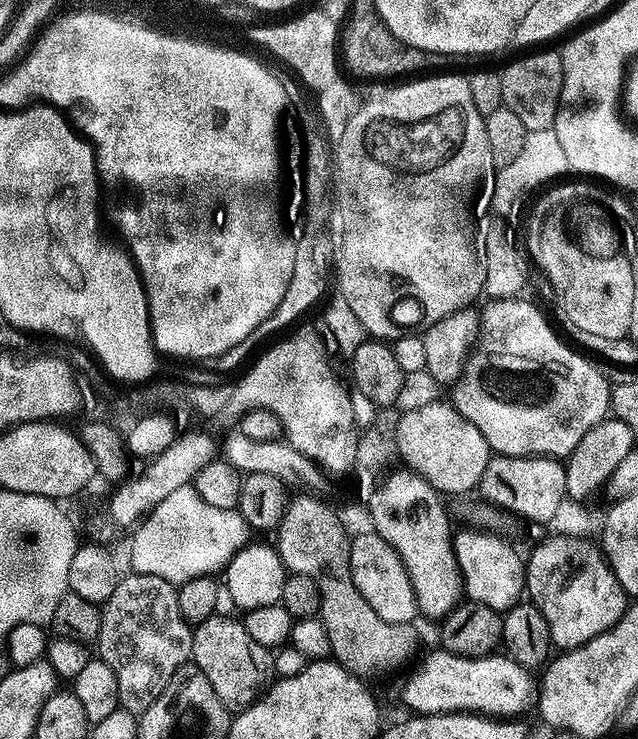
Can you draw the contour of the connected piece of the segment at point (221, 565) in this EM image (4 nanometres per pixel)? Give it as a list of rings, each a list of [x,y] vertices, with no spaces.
[[[195,486],[179,488],[162,498],[140,521],[140,566],[142,575],[157,575],[179,586],[199,576],[212,576],[227,568],[234,554],[249,543],[250,529],[237,510],[217,510],[198,494]]]

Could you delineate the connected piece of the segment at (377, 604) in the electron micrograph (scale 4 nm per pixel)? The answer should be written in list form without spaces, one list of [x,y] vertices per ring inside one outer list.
[[[367,530],[361,536],[353,535],[350,546],[350,570],[354,574],[354,586],[358,586],[358,594],[370,602],[374,614],[386,622],[411,624],[417,619],[414,588],[402,566],[402,560],[394,550],[374,530]]]

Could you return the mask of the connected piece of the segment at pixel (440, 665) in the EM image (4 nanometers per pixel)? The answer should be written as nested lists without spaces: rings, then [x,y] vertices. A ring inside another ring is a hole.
[[[435,650],[424,660],[424,665],[413,674],[412,678],[407,682],[404,688],[404,700],[412,707],[411,711],[416,714],[423,714],[425,716],[439,716],[446,712],[467,712],[469,714],[479,714],[489,718],[520,718],[523,717],[523,712],[528,707],[535,705],[538,700],[538,684],[534,679],[533,673],[529,669],[523,668],[518,662],[514,662],[507,654],[493,654],[490,656],[483,656],[475,660],[474,658],[466,658],[465,656],[456,656],[453,652],[446,652],[443,650]]]

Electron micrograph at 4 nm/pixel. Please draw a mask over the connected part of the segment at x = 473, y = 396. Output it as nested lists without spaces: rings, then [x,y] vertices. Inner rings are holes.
[[[489,299],[484,312],[482,308],[478,316],[478,335],[474,340],[474,347],[467,354],[463,371],[455,383],[451,385],[450,391],[452,391],[452,397],[450,397],[450,403],[452,407],[458,410],[458,414],[462,414],[462,418],[466,418],[466,422],[474,422],[474,426],[478,426],[478,434],[482,434],[482,438],[486,438],[488,447],[493,453],[502,456],[551,456],[553,458],[567,458],[574,450],[574,446],[578,446],[578,442],[582,442],[582,437],[585,436],[586,430],[598,426],[598,422],[602,422],[609,415],[610,383],[608,384],[607,378],[586,357],[579,356],[575,352],[577,349],[571,343],[569,343],[570,345],[563,344],[560,341],[559,334],[548,325],[547,318],[530,301],[524,299]]]

